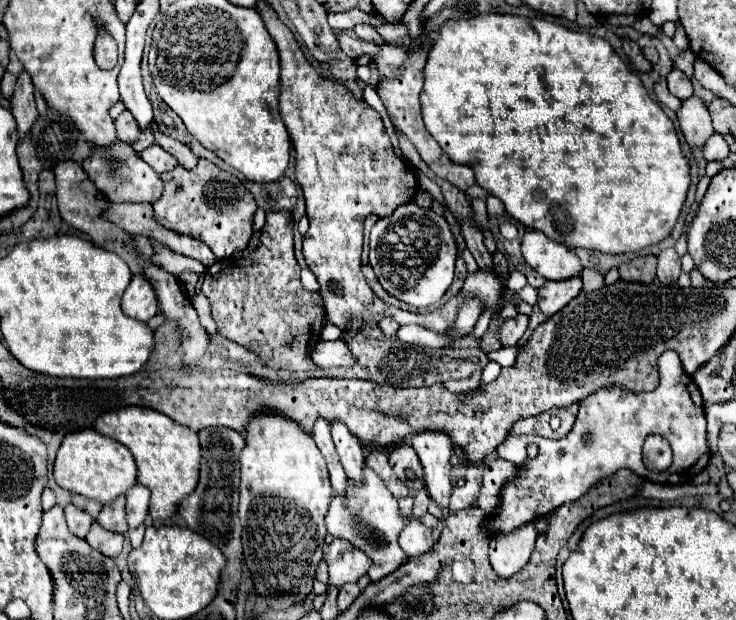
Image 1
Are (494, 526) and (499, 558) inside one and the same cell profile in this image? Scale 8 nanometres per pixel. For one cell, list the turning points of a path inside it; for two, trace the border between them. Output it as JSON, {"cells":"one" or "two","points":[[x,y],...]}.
{"cells":"two","points":[[491,534],[508,533],[514,531],[516,528],[518,528],[518,526],[521,526],[522,524],[527,524],[531,521],[535,521]]}

